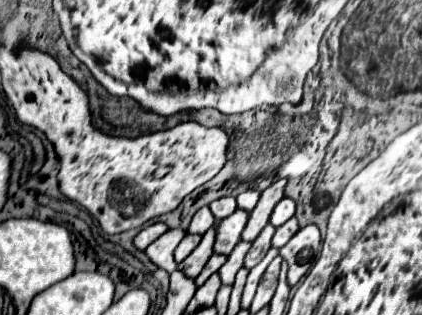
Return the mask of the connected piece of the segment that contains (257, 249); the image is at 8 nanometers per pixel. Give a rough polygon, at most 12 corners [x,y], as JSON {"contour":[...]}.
{"contour":[[271,225],[259,233],[249,249],[245,269],[261,261],[271,247],[271,237],[275,233]]}

